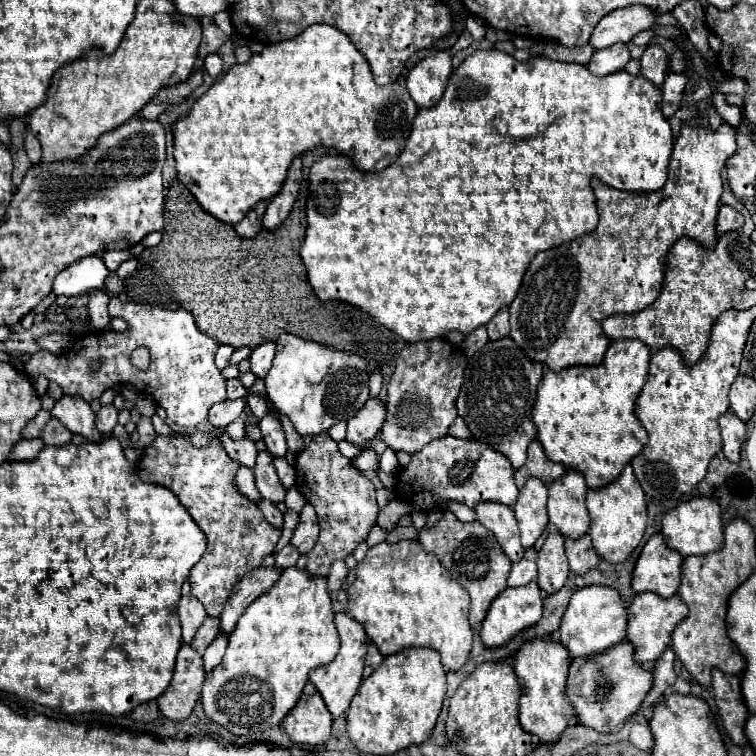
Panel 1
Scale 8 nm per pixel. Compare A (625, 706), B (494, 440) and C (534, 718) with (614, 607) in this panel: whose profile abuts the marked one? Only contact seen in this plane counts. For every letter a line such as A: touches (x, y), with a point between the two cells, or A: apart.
A: touches (598, 652)
B: apart
C: touches (566, 648)

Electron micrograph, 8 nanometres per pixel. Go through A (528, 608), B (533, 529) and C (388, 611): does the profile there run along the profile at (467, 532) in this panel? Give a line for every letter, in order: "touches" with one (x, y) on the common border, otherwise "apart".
A: touches (490, 606)
B: apart
C: touches (452, 577)

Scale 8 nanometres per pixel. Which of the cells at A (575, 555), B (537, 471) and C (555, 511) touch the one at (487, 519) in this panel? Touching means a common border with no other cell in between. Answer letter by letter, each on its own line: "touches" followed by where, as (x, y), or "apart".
A: apart
B: apart
C: apart

